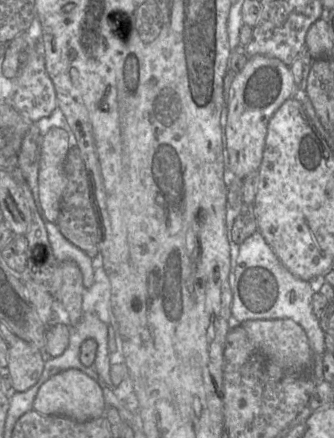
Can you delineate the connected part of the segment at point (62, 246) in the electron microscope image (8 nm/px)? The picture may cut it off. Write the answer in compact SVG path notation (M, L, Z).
M48 219L44 221L48 238L55 258L61 263L64 261L75 262L81 270L84 288L90 289L94 283L93 259L88 257L82 250L70 243L60 232L56 223Z

